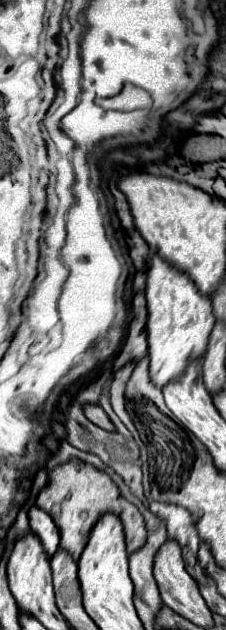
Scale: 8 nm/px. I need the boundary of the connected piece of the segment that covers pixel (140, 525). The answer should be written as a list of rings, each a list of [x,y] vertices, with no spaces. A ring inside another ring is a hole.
[[[73,459],[65,465],[53,469],[49,473],[49,479],[51,479],[49,485],[37,497],[37,507],[47,511],[61,531],[61,547],[75,561],[79,561],[79,555],[83,553],[83,547],[87,543],[87,535],[91,533],[91,527],[105,513],[113,513],[121,519],[121,523],[125,527],[125,539],[127,539],[129,555],[139,551],[139,547],[143,547],[143,543],[147,543],[147,527],[145,527],[143,515],[139,513],[139,509],[121,497],[117,485],[109,479],[109,475],[105,471],[97,471],[95,467],[91,467],[87,463],[83,463],[81,467],[77,467],[73,471],[73,463],[81,463],[81,461]]]

